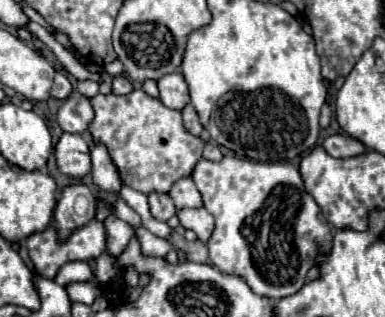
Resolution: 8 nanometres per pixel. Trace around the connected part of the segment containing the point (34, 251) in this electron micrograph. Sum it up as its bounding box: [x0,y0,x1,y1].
[26,218,108,278]

